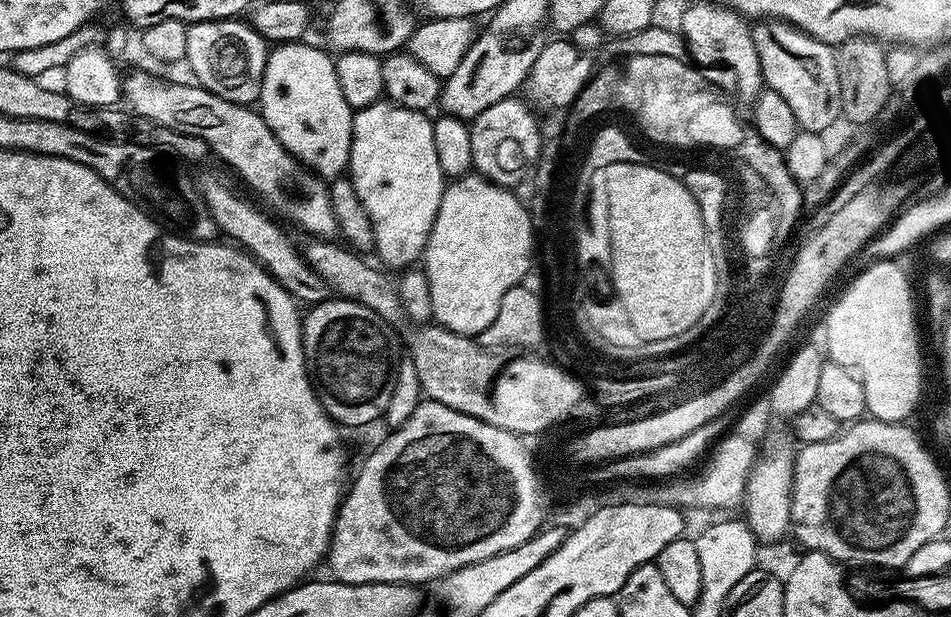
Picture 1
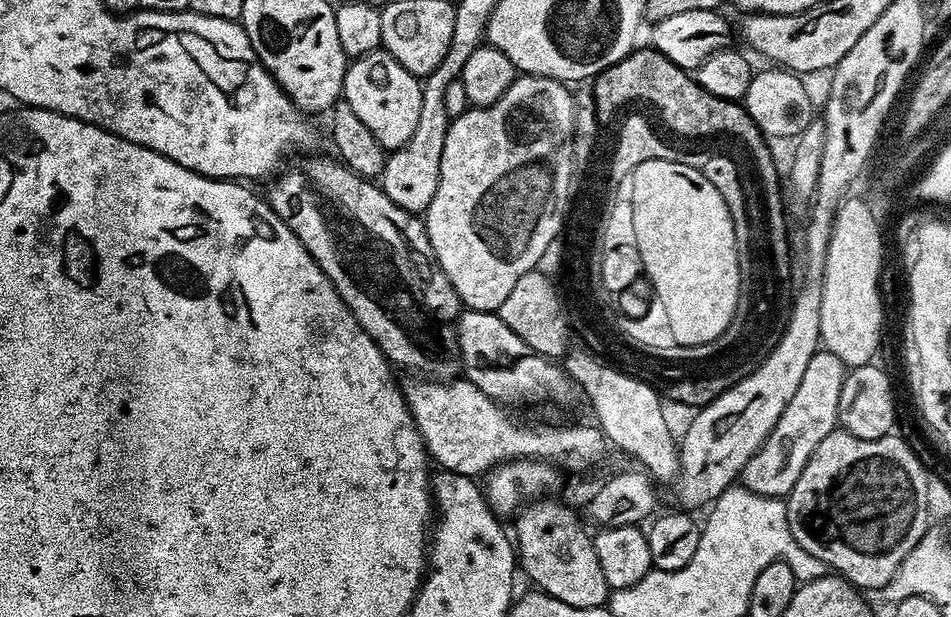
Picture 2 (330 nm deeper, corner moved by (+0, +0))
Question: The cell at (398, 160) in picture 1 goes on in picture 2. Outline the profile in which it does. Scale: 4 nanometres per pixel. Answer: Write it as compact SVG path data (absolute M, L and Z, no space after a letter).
M377 50L357 56L344 72L342 98L362 118L370 134L378 138L385 150L406 146L417 129L418 116L422 109L421 81L406 66L402 66L389 52Z

